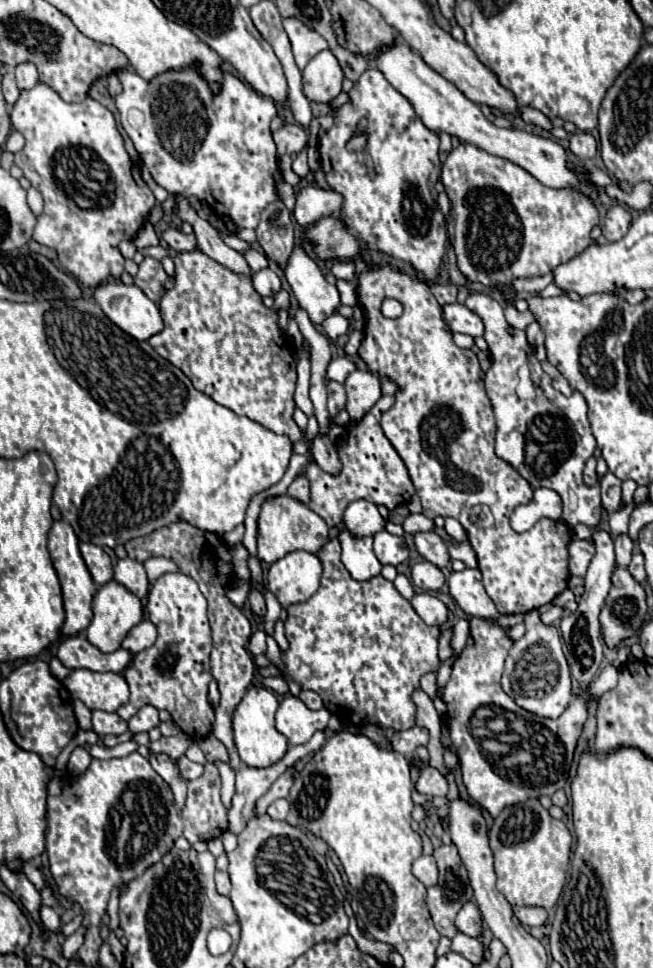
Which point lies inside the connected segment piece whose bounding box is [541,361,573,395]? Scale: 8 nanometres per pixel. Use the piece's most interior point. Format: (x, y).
(560, 383)

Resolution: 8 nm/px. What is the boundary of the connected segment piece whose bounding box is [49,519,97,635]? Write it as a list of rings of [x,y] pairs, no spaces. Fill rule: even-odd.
[[[59,519],[51,525],[49,529],[49,555],[53,561],[53,567],[57,571],[57,577],[61,581],[61,589],[63,589],[63,605],[65,605],[65,623],[63,623],[63,633],[65,635],[77,635],[83,629],[87,629],[87,625],[93,619],[93,595],[97,591],[97,585],[91,579],[91,573],[79,553],[79,539],[73,533],[73,527],[65,521]]]

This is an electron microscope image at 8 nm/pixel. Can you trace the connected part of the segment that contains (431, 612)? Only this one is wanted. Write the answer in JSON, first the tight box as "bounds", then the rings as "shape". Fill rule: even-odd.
{"bounds":[411,593,449,625],"shape":[[[417,593],[413,599],[411,599],[411,605],[413,609],[419,613],[419,617],[427,623],[427,625],[445,625],[447,619],[449,619],[449,611],[447,607],[431,593]]]}

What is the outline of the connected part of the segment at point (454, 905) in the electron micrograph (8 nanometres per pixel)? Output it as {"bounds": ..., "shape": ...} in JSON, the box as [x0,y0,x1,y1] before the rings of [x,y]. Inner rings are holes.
{"bounds":[427,845,473,937],"shape":[[[441,845],[439,849],[435,849],[435,859],[437,859],[437,867],[439,867],[439,883],[427,889],[427,909],[431,913],[431,919],[435,923],[435,929],[443,935],[443,937],[453,937],[457,933],[455,929],[455,917],[459,913],[459,909],[467,903],[473,901],[473,889],[469,885],[467,879],[467,871],[459,859],[457,847],[455,845]]]}

